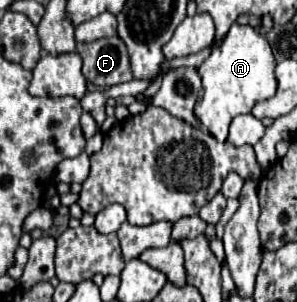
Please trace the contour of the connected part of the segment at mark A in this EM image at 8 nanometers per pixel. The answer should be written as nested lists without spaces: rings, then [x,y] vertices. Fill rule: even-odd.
[[[233,24],[223,44],[211,52],[211,56],[197,68],[203,90],[195,104],[195,114],[205,130],[209,130],[217,142],[227,140],[229,124],[235,116],[251,112],[251,108],[267,100],[277,90],[275,80],[275,58],[269,42],[251,24]]]

